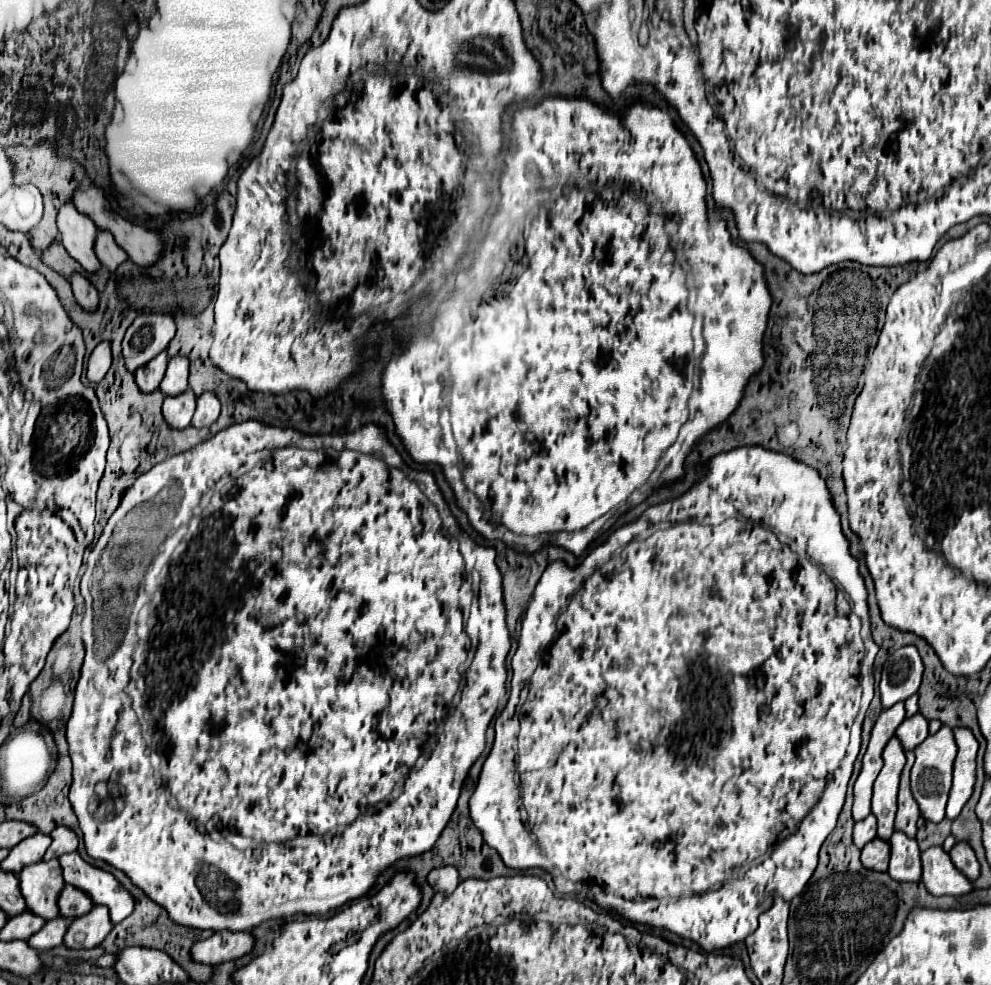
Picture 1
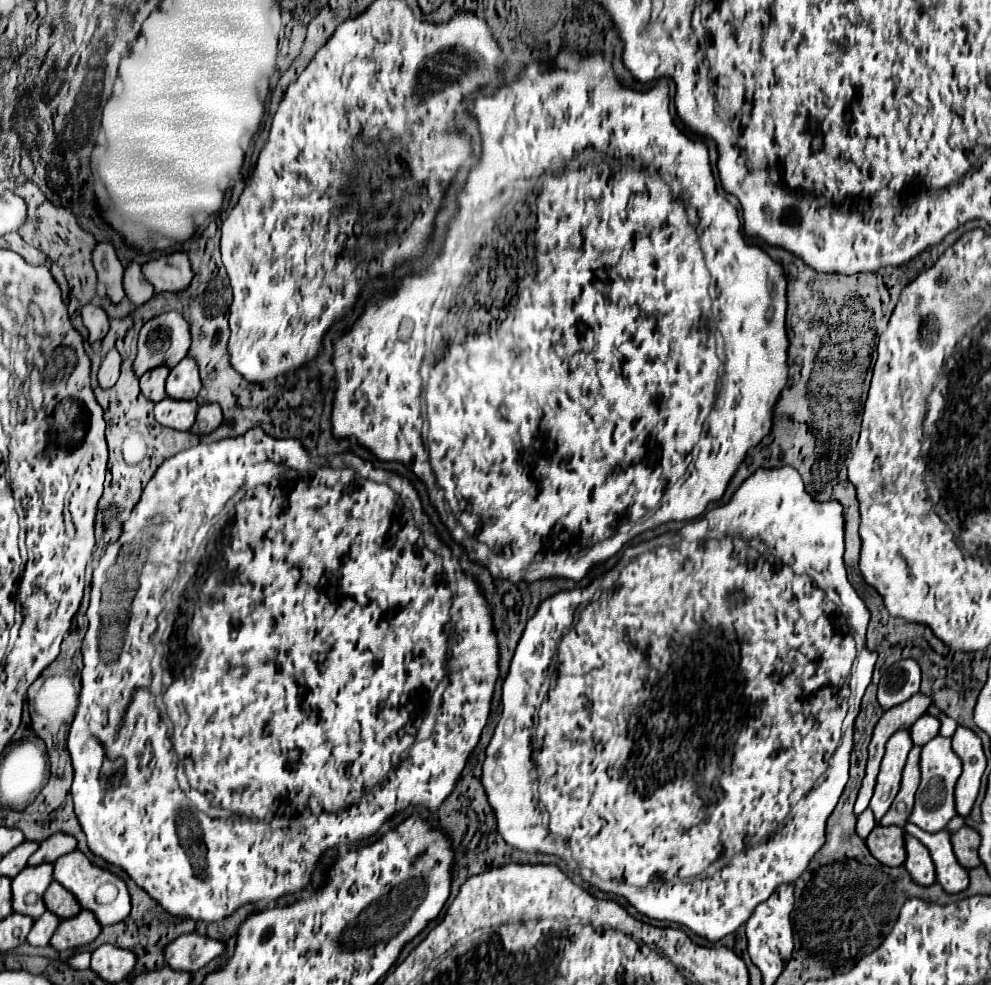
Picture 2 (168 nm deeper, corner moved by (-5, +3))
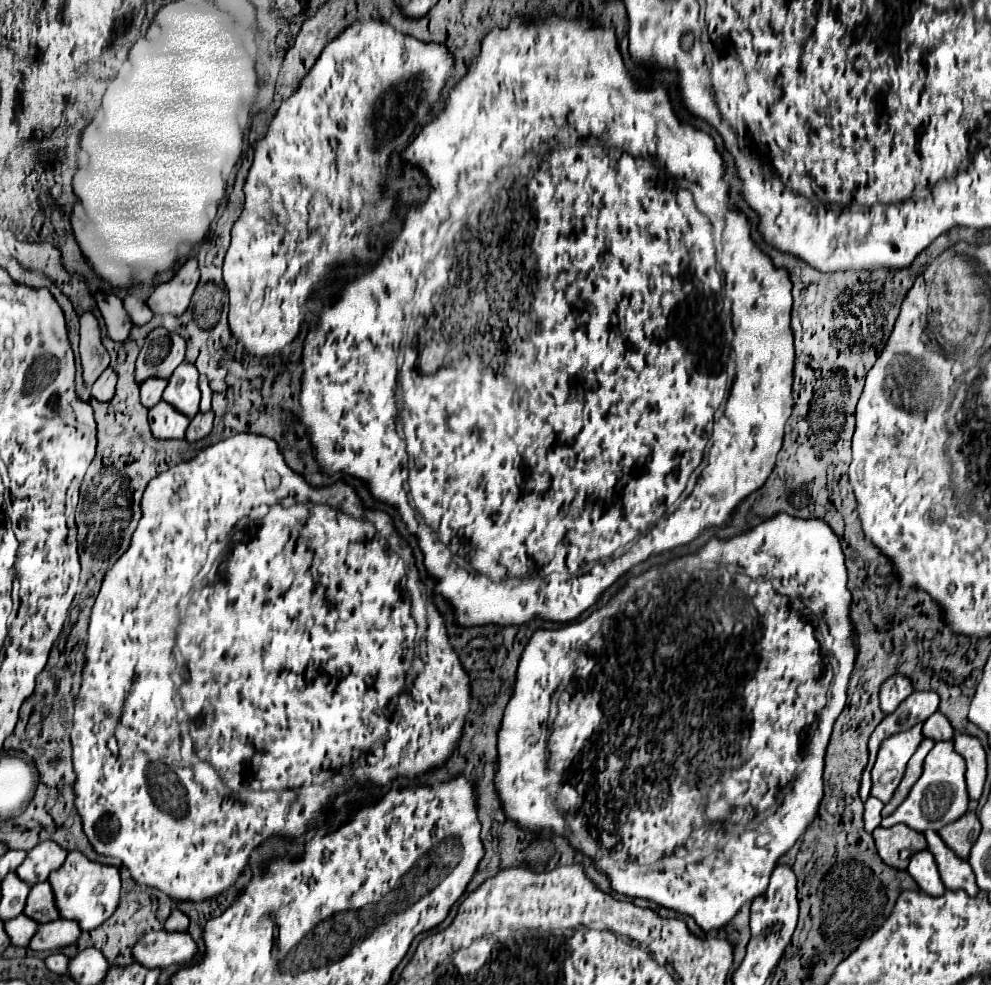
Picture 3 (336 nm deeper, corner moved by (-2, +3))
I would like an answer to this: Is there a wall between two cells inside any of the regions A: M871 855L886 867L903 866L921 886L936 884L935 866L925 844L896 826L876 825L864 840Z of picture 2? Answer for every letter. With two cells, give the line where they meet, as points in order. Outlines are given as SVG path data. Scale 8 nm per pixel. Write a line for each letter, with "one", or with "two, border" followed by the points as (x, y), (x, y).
A: two, border (904, 832), (902, 841), (905, 857), (902, 865)

